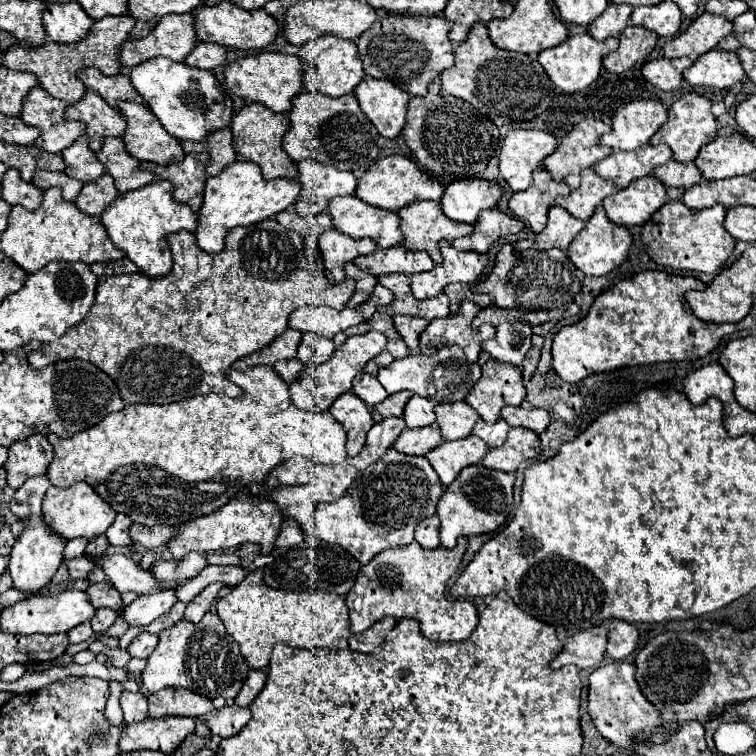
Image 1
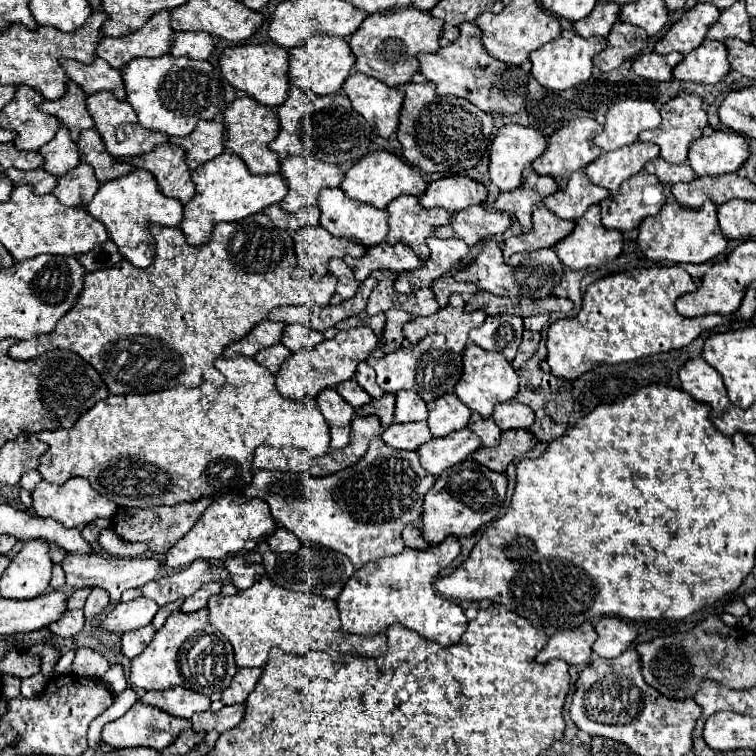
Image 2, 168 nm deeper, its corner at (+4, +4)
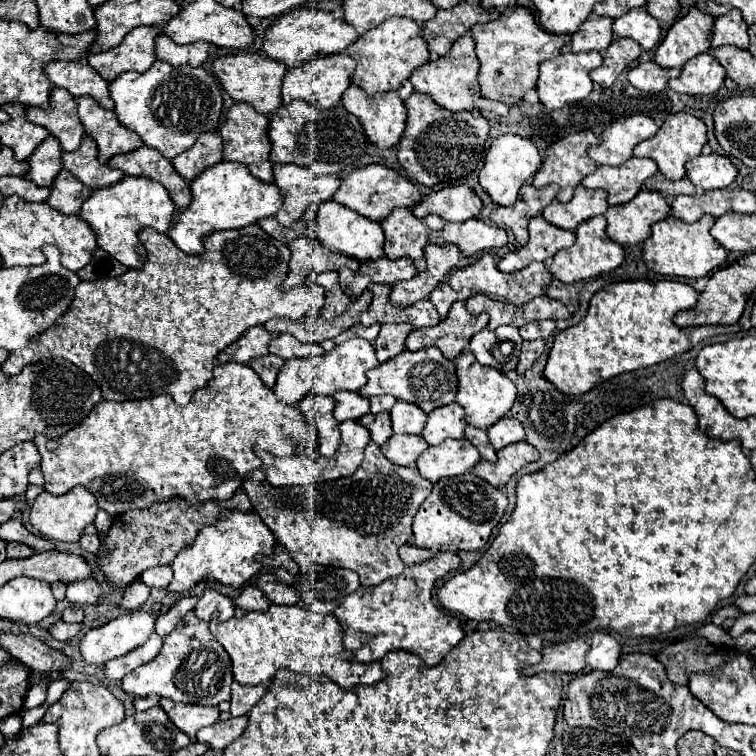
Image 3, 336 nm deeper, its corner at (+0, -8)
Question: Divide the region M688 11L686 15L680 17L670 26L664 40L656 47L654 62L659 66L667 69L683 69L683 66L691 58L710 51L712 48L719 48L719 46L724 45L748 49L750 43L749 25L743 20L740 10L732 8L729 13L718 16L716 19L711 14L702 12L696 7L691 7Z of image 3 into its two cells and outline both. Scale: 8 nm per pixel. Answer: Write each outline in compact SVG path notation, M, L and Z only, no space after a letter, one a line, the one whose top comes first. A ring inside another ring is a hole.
M691 7L688 11L686 15L680 17L670 26L664 40L656 47L654 62L663 68L683 69L688 60L703 54L703 52L710 51L715 17L696 7Z
M732 8L729 13L716 18L710 49L724 45L748 49L750 43L748 28L749 25L743 20L740 10Z

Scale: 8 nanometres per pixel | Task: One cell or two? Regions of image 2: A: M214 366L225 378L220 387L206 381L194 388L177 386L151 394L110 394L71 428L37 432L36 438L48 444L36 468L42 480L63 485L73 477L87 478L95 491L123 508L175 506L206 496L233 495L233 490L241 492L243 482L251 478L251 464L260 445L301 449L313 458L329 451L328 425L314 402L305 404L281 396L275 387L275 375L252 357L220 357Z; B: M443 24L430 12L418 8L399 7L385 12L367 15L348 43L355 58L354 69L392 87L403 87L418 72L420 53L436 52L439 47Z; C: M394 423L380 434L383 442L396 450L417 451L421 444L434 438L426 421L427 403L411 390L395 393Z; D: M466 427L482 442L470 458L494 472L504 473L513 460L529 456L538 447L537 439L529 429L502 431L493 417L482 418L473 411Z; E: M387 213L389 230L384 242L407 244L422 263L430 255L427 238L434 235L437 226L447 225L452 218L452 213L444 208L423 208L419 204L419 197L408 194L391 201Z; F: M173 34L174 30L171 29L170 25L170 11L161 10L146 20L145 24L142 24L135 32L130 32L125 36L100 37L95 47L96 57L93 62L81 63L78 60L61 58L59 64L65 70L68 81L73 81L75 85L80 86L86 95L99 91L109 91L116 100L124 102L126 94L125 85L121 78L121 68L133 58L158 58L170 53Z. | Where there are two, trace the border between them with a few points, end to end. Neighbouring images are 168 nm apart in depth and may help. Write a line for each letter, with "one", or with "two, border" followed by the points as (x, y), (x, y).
A: one
B: one
C: two, border (425, 421), (409, 422), (394, 423)
D: two, border (502, 431), (496, 445), (482, 445)
E: one
F: two, border (96, 57), (102, 57), (111, 66), (119, 70)

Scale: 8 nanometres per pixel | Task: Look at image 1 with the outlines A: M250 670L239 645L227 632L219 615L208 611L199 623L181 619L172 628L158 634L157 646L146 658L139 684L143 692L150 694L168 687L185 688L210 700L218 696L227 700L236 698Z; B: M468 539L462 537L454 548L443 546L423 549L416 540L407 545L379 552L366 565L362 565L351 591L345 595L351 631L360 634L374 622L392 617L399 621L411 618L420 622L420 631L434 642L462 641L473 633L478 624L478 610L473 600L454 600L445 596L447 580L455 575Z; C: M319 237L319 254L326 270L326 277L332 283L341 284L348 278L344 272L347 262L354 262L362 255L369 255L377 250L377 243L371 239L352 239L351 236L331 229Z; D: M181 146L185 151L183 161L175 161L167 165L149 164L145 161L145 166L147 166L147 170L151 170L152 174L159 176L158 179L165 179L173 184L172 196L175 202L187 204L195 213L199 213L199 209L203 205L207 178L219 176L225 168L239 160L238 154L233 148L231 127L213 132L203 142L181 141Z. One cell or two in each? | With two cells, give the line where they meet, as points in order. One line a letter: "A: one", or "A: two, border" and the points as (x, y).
A: one
B: one
C: one
D: two, border (185, 153), (205, 151), (209, 158), (204, 167), (204, 172), (208, 176)

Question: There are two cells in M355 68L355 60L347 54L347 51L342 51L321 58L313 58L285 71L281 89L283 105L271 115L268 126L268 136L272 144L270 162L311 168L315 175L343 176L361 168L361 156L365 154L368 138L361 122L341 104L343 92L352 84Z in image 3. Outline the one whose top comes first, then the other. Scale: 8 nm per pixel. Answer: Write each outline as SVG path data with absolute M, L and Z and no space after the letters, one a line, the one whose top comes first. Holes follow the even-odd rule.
M347 51L313 58L300 66L288 68L282 80L281 99L283 105L293 100L306 100L316 109L331 109L342 103L342 94L352 84L353 72L355 72L355 60L347 54Z
M293 100L289 104L282 105L275 114L270 117L268 136L271 140L272 150L270 162L276 164L295 164L299 167L311 168L315 175L348 175L361 168L361 156L367 148L367 135L363 130L361 122L355 115L342 106L342 104L331 109L316 109L306 100Z

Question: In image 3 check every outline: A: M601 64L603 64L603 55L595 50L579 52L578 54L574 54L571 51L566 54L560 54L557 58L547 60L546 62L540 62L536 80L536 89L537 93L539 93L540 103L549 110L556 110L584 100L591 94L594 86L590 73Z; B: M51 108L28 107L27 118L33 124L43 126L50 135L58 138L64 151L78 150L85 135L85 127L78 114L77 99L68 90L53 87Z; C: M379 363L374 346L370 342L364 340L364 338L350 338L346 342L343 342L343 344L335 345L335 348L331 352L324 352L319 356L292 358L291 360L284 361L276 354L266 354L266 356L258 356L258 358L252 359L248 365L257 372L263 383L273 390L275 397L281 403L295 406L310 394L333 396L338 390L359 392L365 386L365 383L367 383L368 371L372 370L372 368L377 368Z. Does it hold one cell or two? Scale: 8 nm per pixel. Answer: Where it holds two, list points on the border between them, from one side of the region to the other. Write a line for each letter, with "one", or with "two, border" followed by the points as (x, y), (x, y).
A: one
B: one
C: two, border (285, 361), (278, 370), (272, 389)

